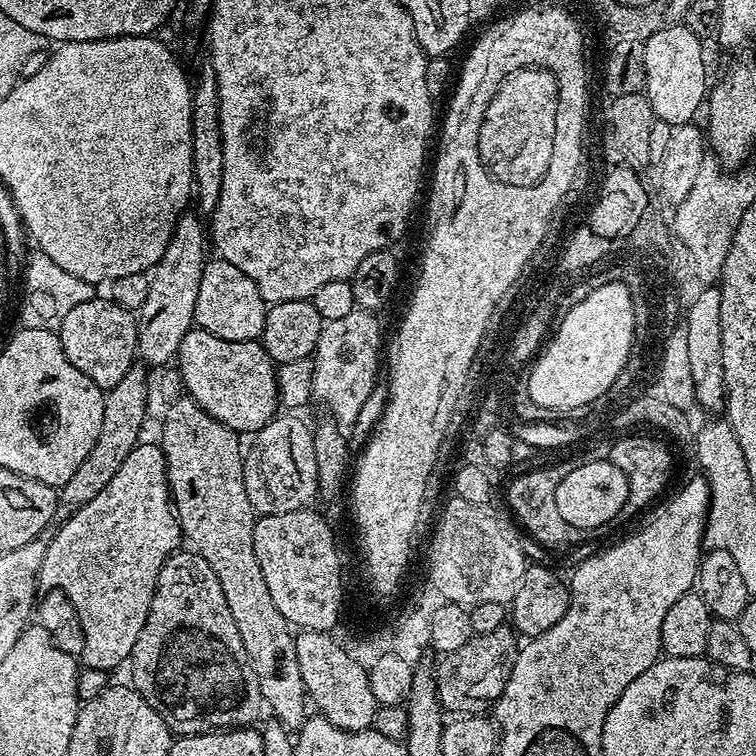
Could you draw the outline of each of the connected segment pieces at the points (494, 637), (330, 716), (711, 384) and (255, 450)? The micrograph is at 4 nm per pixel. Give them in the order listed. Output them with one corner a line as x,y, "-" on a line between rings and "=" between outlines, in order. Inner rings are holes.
505,626
490,630
490,634
473,634
466,646
453,652
445,652
439,657
440,665
435,665
436,694
440,699
441,709
451,714
480,714
484,707
495,705
497,698
502,694
506,682
510,678
510,670
514,670
514,662
518,651
518,636
511,627
=
301,631
296,636
296,653
304,691
307,699
316,703
315,711
319,715
347,732
362,732
373,727
378,703
368,681
369,672
360,672
332,640
324,640
324,632
=
704,286
700,293
688,304
688,313
682,316
682,323
686,326
687,361
690,362
690,376
693,379
693,394
695,403
700,404
708,414
724,412
724,375
722,374
722,294
719,287
=
277,414
273,416
271,422
264,428
261,428
259,432
255,433
251,437
252,445
247,445
246,451
244,452
244,481
246,482
246,498
250,498
250,506
254,506
254,510
260,516
277,516
278,514
290,514
294,510
299,508
309,507
317,499
318,493
316,487
318,486
318,462
314,462
314,438
312,437
313,429
307,428
302,421
299,420
299,415
296,414

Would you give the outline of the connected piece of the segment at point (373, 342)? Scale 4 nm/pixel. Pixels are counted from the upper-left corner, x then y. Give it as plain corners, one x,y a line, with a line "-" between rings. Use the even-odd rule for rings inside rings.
356,309
345,318
325,323
311,357
314,366
312,400
329,412
337,425
352,424
364,412
372,391
376,388
376,375
382,372
382,340
380,319
375,313

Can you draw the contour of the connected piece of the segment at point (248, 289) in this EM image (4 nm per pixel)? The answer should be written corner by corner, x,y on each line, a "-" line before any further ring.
219,258
209,259
205,263
202,282
198,282
198,302
194,302
195,327
230,342
260,340
267,313
268,308
256,289
256,283
246,278
238,266
230,266
230,262

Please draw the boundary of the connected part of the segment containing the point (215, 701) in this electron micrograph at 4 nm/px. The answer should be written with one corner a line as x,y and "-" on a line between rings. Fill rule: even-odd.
177,550
161,566
154,598
150,602
150,614
146,614
142,634
138,634
138,642
134,642
131,664
131,687
158,710
158,718
166,722
173,737
246,728
257,723
260,708
262,712
258,678
254,678
254,670
250,670
242,634
238,634
230,606
226,606
226,594
222,594
222,585
214,570
210,570
210,562
197,552

